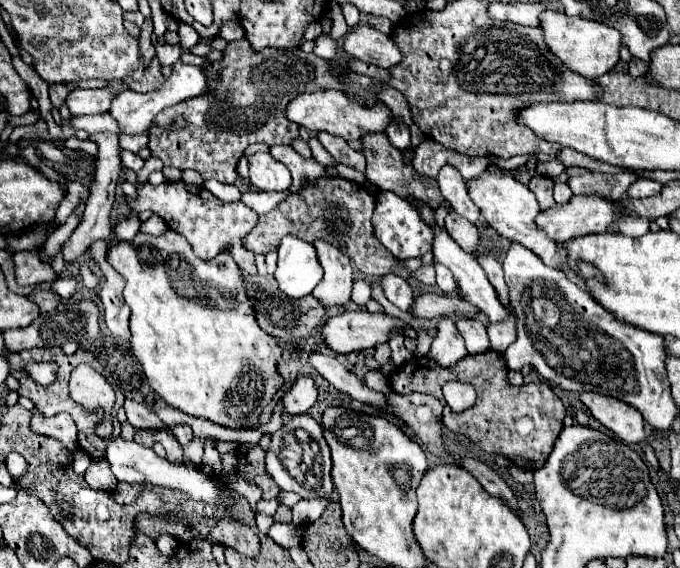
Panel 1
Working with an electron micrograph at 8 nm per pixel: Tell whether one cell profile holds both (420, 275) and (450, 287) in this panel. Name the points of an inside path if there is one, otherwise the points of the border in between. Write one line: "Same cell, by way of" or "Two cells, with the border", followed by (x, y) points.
Two cells, with the border (433, 264), (435, 267), (435, 278), (437, 283), (436, 289)

